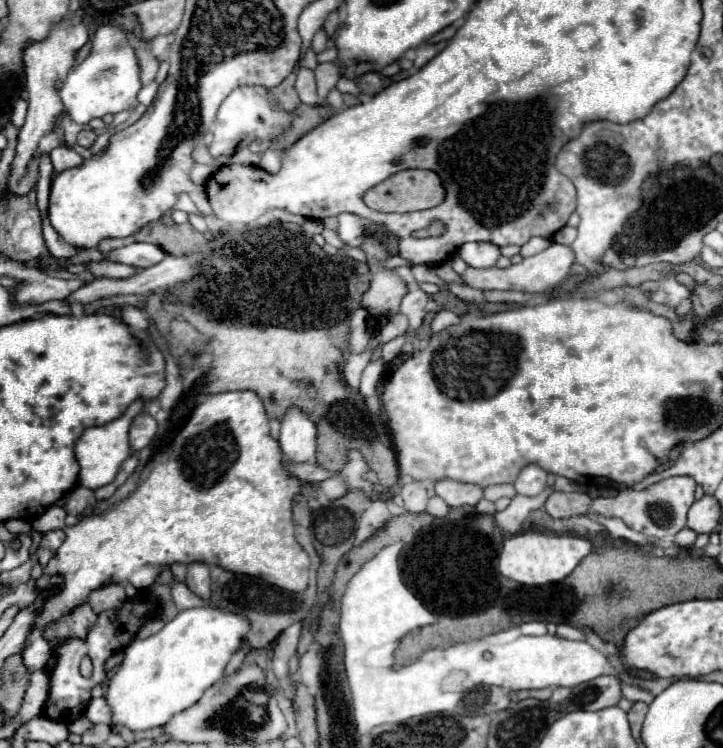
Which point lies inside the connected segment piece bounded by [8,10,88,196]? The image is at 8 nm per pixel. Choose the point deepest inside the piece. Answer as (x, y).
(47, 62)

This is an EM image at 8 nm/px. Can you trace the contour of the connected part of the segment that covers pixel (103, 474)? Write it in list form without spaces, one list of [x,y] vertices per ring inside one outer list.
[[[138,398],[134,400],[126,412],[108,422],[108,424],[102,424],[102,426],[92,426],[92,428],[86,428],[80,438],[76,440],[76,446],[74,446],[74,454],[76,454],[76,460],[80,464],[80,474],[78,474],[78,484],[80,486],[86,486],[90,490],[96,490],[96,488],[102,488],[106,484],[110,484],[120,468],[120,464],[130,456],[130,446],[128,446],[128,428],[134,420],[136,414],[140,414],[144,408],[144,400]]]

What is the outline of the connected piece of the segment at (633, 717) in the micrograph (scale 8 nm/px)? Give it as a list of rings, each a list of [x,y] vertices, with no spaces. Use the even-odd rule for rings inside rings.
[[[636,702],[636,704],[630,708],[628,718],[630,718],[632,732],[640,732],[642,720],[644,720],[644,716],[646,716],[646,710],[648,710],[648,704],[644,704],[644,702]]]

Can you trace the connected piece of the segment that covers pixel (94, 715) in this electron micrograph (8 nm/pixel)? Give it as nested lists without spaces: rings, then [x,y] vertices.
[[[92,698],[90,704],[88,704],[88,708],[86,708],[86,716],[94,724],[98,724],[98,722],[108,724],[110,722],[110,714],[112,712],[110,712],[110,708],[108,708],[108,704],[106,704],[104,698]]]

